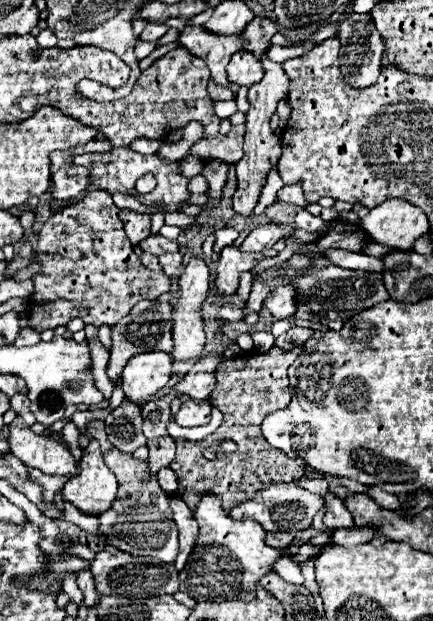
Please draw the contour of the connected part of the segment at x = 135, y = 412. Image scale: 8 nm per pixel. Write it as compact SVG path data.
M124 399L124 403L110 411L106 417L106 433L114 447L124 453L134 453L138 447L146 445L146 437L142 433L142 409L140 405Z

